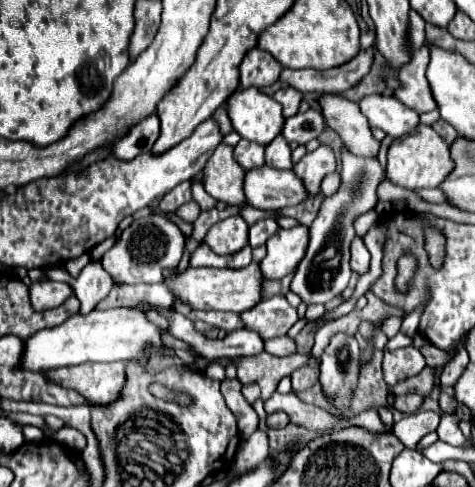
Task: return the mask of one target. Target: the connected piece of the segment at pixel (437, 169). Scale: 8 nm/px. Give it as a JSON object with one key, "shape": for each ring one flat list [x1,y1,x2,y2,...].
{"shape":[[419,125,411,137,401,137,399,141,393,141,387,153,387,177,405,189,417,191,417,189,429,189,429,187,439,187,449,173,453,171,455,163,451,159,451,145,441,139,433,127]]}

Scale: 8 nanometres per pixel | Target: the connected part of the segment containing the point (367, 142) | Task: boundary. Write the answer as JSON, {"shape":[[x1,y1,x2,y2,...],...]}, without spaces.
{"shape":[[323,95,321,97,323,115,331,129,335,129,345,147,357,157,377,157,381,149,381,141,371,135,367,119,359,111,357,103,351,103,339,95]]}

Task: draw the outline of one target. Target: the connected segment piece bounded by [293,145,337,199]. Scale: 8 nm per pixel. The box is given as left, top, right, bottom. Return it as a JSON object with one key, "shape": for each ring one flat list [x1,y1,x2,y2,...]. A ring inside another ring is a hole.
{"shape":[[321,145,315,151,307,153,295,167,295,175,303,181,305,189,307,189,307,197,313,199,321,193,321,181,325,175,333,173,337,169,337,159,331,151,331,147]]}

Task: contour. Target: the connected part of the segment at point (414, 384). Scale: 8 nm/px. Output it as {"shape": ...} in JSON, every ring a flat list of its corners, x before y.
{"shape":[[425,367,421,373,399,381,397,385,391,387,391,391,395,395,403,395,403,393,419,393,423,397,427,397,431,391,435,389,435,369,433,367]]}

